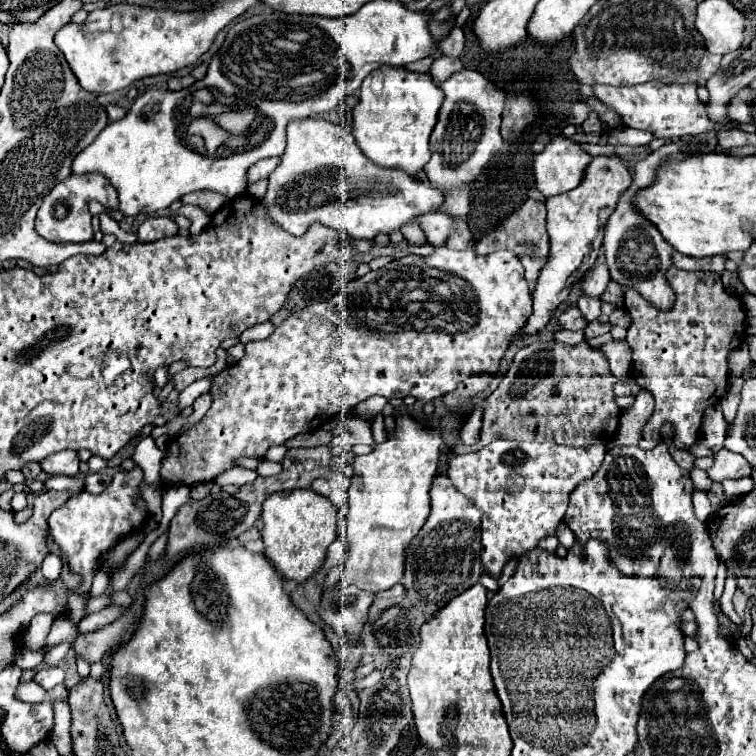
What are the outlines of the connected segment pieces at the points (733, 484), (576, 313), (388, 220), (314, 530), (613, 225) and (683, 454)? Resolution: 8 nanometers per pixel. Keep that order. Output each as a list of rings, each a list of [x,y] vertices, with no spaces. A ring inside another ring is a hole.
[[[741,478],[741,480],[725,480],[721,486],[723,486],[725,496],[733,500],[733,498],[739,498],[743,494],[749,494],[753,490],[755,482],[751,478]]]
[[[569,306],[569,308],[561,314],[559,322],[561,322],[561,326],[563,326],[565,330],[585,330],[587,324],[589,324],[587,318],[581,314],[581,310],[579,310],[577,306]]]
[[[305,118],[287,126],[287,148],[281,156],[281,164],[269,176],[269,188],[263,196],[263,204],[269,208],[271,218],[287,232],[301,236],[311,222],[321,222],[341,230],[349,238],[373,240],[377,234],[391,234],[401,226],[415,222],[423,214],[441,212],[445,204],[445,190],[435,188],[429,180],[413,178],[401,170],[381,168],[373,164],[357,146],[357,140],[343,126],[331,124],[319,118]]]
[[[311,488],[271,494],[263,504],[261,520],[261,538],[265,542],[267,558],[283,578],[293,578],[297,582],[311,578],[321,568],[327,548],[339,536],[337,506]]]
[[[665,144],[659,150],[653,150],[643,162],[637,162],[635,166],[635,182],[631,184],[631,188],[623,194],[623,198],[619,198],[619,204],[615,208],[615,212],[611,214],[607,226],[605,226],[605,240],[603,240],[603,248],[605,248],[605,258],[607,258],[607,266],[611,270],[611,278],[623,286],[635,286],[643,298],[647,298],[653,306],[659,308],[671,308],[673,306],[673,290],[667,286],[665,280],[665,270],[671,266],[671,244],[665,242],[665,238],[659,234],[659,230],[655,228],[653,222],[649,222],[635,206],[635,196],[651,186],[651,182],[655,182],[655,172],[661,164],[671,162],[673,154],[685,154],[681,144]]]
[[[671,446],[669,452],[671,452],[671,456],[675,458],[675,462],[677,462],[683,470],[691,470],[691,468],[693,468],[693,460],[695,460],[695,456],[689,454],[687,450],[677,450],[677,448]]]

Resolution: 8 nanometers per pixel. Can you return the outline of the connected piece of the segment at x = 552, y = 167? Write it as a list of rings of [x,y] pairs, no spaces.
[[[555,136],[533,160],[537,188],[545,196],[565,194],[583,182],[583,172],[593,156],[565,136]]]

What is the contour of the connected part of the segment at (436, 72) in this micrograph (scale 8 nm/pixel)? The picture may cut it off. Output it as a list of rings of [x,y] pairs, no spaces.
[[[437,56],[429,74],[431,74],[431,78],[435,78],[437,84],[441,84],[445,78],[449,78],[451,74],[455,74],[459,70],[463,70],[463,64],[461,64],[459,58],[451,58],[451,56],[441,56],[439,58]]]

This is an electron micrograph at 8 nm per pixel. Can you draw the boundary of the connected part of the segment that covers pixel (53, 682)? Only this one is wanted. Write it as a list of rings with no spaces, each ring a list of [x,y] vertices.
[[[51,666],[51,668],[45,668],[45,670],[39,670],[35,674],[35,682],[39,686],[43,686],[45,690],[51,690],[55,688],[57,684],[61,684],[65,680],[65,672],[59,668],[59,666]]]

